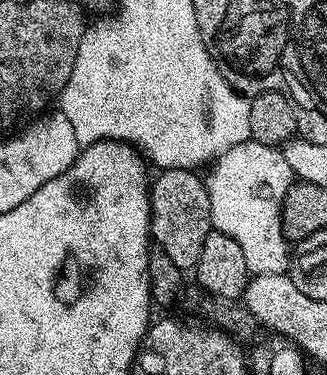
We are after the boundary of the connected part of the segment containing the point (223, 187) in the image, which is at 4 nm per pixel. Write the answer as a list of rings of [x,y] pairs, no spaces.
[[[250,138],[239,146],[231,146],[227,154],[218,156],[209,170],[205,188],[211,198],[213,228],[239,242],[243,262],[247,262],[250,273],[258,276],[284,273],[291,264],[291,244],[285,239],[283,205],[289,187],[295,183],[284,151]]]

